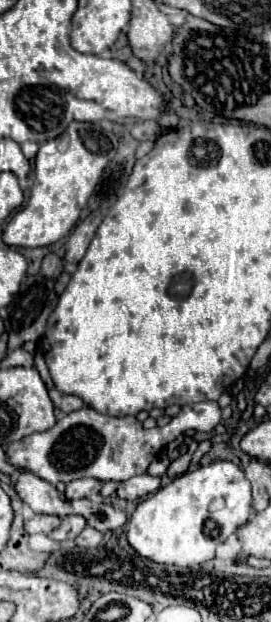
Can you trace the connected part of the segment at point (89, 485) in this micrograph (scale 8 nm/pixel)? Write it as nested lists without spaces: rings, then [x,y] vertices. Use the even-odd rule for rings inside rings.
[[[81,478],[81,480],[73,480],[67,484],[65,488],[65,498],[67,500],[75,500],[75,498],[97,498],[101,490],[101,482],[93,480],[93,478]]]

